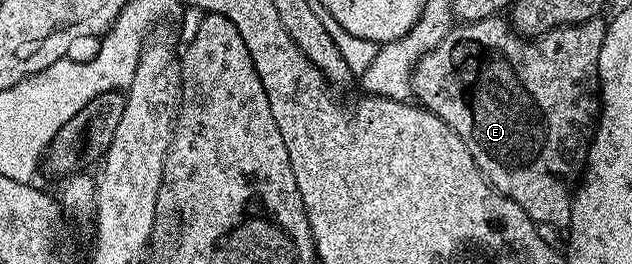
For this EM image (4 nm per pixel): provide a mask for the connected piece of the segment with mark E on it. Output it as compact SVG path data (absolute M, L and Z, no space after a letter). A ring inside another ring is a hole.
M494 16L475 20L474 22L461 22L454 25L442 42L434 50L427 53L417 62L413 70L411 83L412 93L417 94L416 101L430 110L432 114L439 117L461 137L463 144L467 144L467 152L475 160L475 164L481 169L482 174L494 190L505 198L515 200L519 208L529 212L534 222L546 222L560 228L568 227L571 220L571 208L573 207L573 195L575 187L579 182L579 175L585 165L585 159L589 156L589 143L601 112L601 77L599 76L599 52L603 48L605 39L605 27L607 25L604 17L598 16L586 22L576 22L573 26L556 26L545 34L536 36L522 36L513 29L504 17Z

